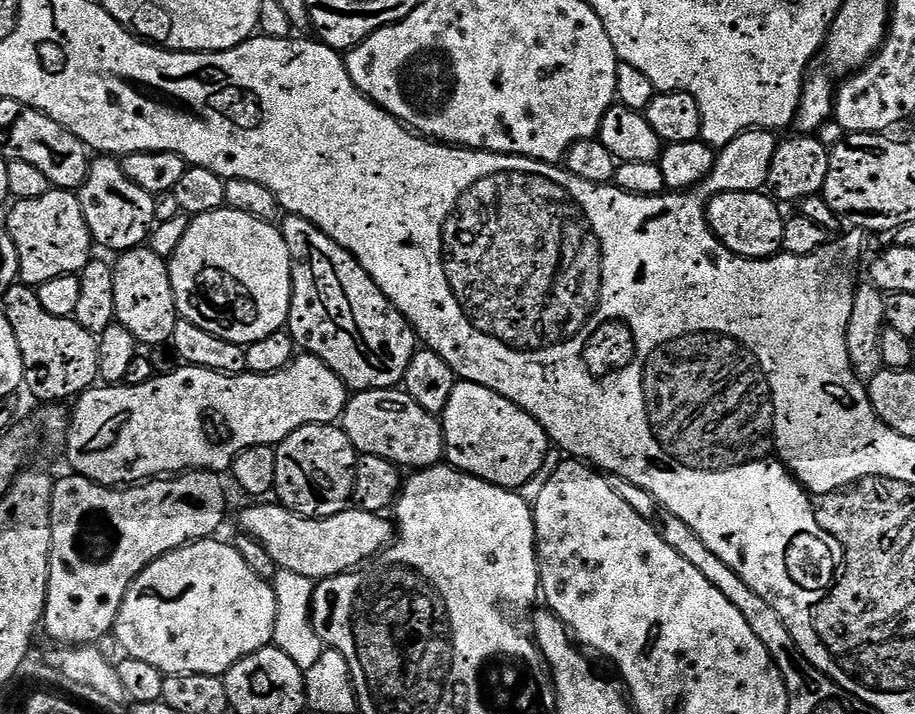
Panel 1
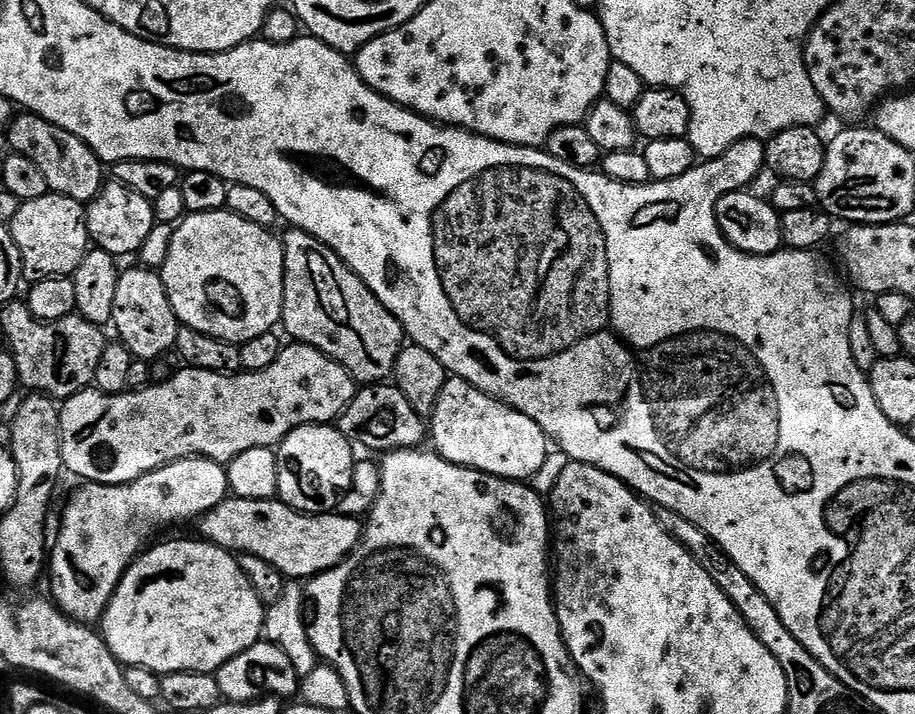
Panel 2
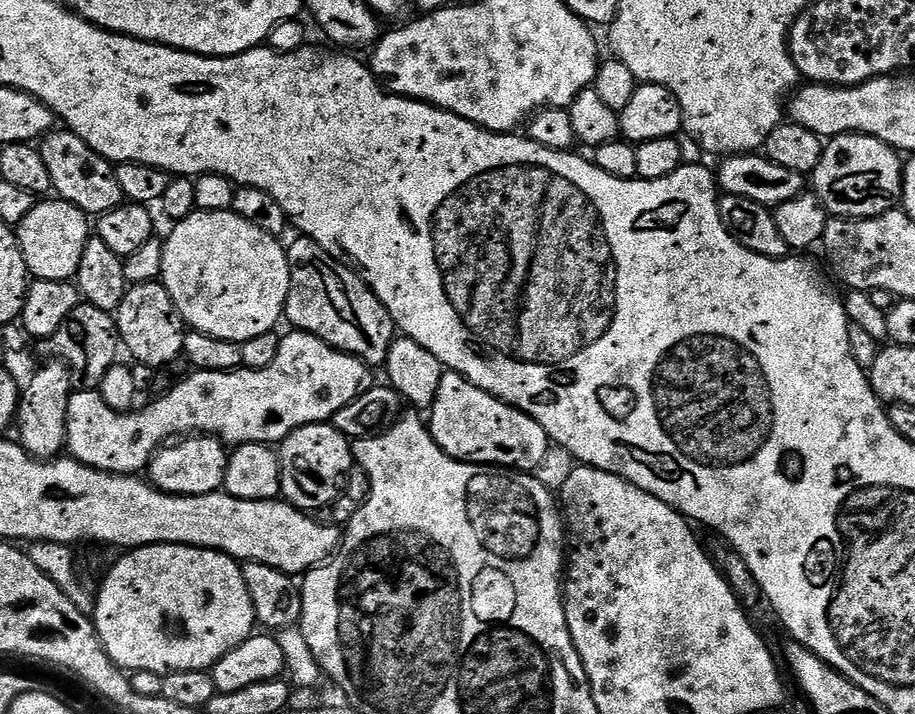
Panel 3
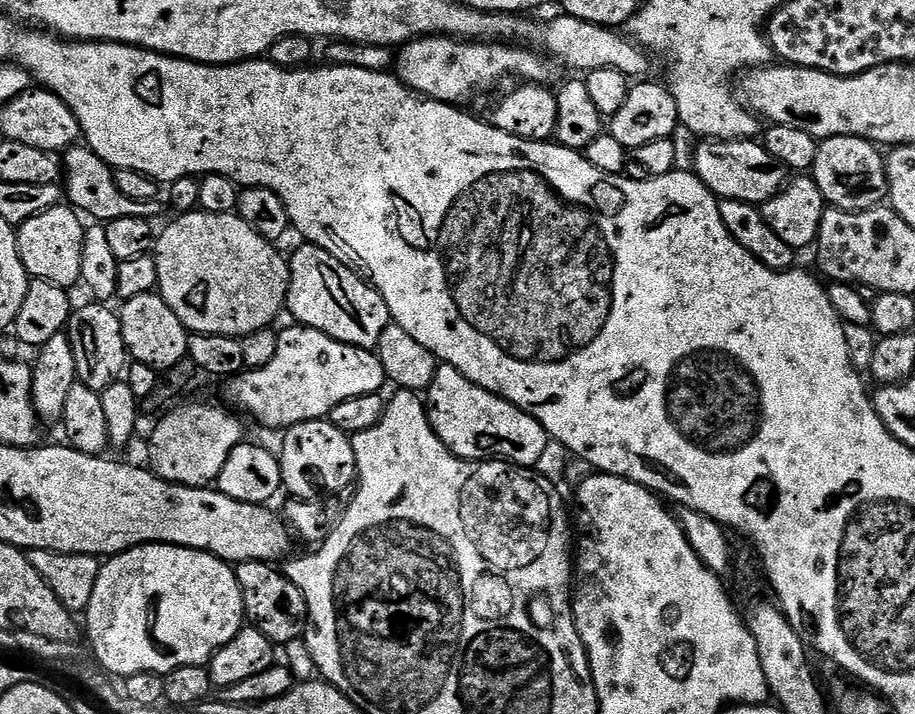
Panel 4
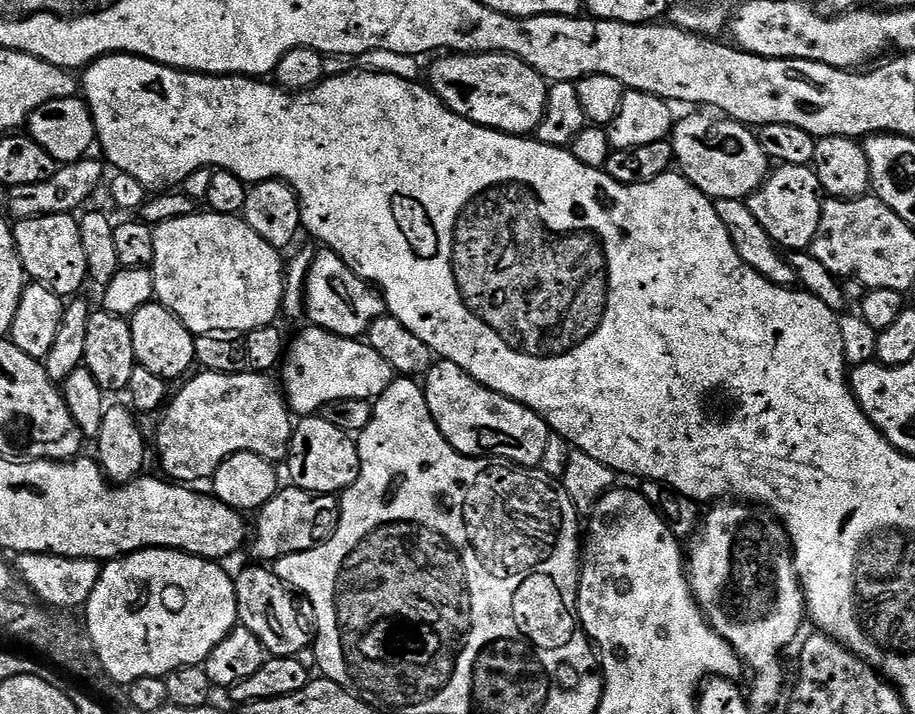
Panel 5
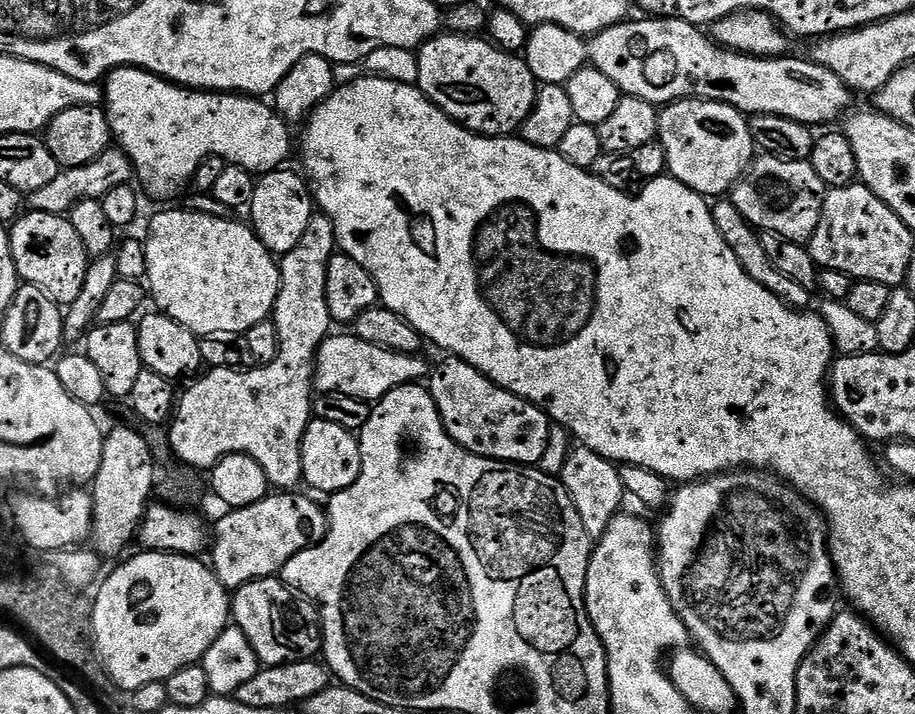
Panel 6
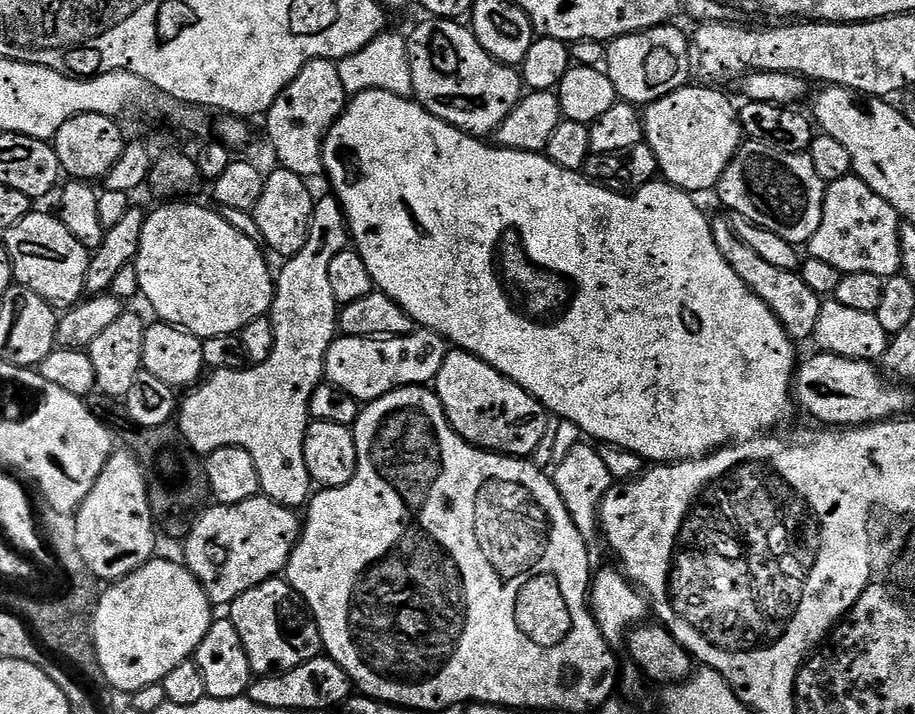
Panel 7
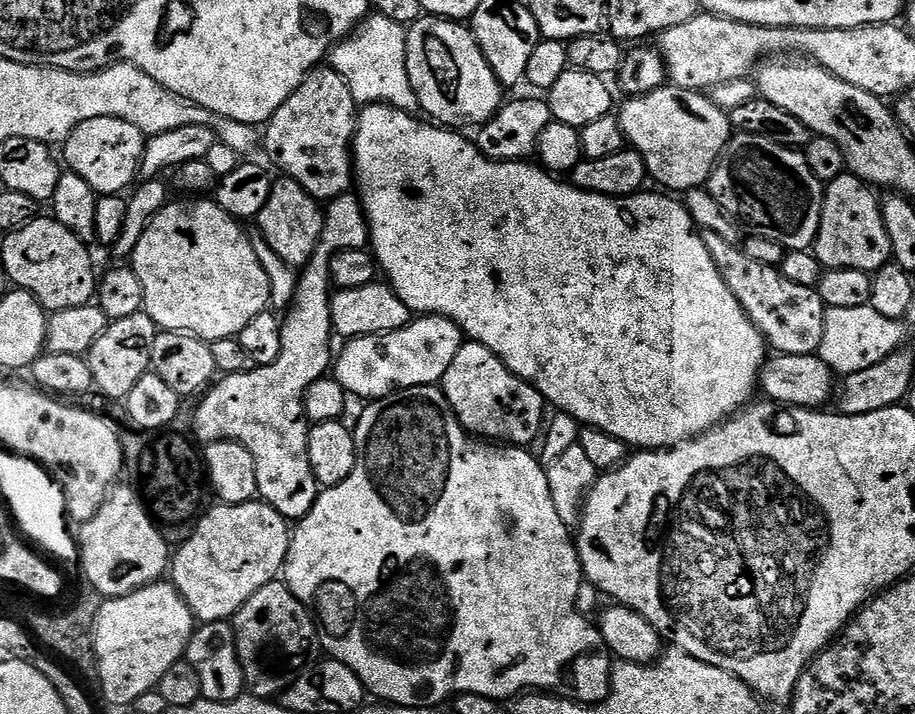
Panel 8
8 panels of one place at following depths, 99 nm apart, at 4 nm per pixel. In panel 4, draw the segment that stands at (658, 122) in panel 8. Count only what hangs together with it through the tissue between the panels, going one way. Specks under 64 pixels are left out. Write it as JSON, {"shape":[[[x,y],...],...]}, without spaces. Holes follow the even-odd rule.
{"shape":[[[755,139],[709,140],[701,145],[696,152],[694,171],[720,200],[737,200],[763,206],[767,200],[777,196],[790,179],[789,169]]]}

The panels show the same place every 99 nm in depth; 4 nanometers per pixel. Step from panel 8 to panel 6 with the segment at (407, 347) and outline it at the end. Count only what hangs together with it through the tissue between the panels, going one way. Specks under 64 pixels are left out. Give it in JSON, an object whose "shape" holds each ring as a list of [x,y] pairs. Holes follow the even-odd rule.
{"shape":[[[332,334],[316,351],[314,388],[317,393],[341,392],[350,398],[375,402],[402,384],[423,381],[423,376],[425,379],[429,375],[430,364],[422,357],[420,354],[407,356],[394,350],[386,350],[382,346],[374,346],[354,334]]]}

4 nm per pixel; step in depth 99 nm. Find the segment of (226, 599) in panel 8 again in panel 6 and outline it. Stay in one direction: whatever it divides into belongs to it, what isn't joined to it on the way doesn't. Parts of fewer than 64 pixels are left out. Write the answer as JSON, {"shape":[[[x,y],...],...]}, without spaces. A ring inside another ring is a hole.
{"shape":[[[280,490],[269,494],[264,499],[254,502],[254,506],[242,506],[225,511],[224,517],[216,524],[216,532],[210,536],[210,567],[216,577],[224,583],[225,588],[235,590],[246,586],[255,580],[267,580],[283,573],[286,562],[297,556],[302,550],[313,548],[320,544],[328,533],[328,514],[323,507],[320,508],[311,500],[313,497],[299,496],[296,490]]]}

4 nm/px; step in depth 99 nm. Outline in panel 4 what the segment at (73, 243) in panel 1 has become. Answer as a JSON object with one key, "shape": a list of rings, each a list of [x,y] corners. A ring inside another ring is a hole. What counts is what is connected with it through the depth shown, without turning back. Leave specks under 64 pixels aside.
{"shape":[[[68,206],[51,208],[19,225],[16,233],[18,254],[29,277],[57,284],[65,290],[71,289],[71,284],[75,285],[79,281],[82,270],[82,242],[85,227],[85,221]]]}

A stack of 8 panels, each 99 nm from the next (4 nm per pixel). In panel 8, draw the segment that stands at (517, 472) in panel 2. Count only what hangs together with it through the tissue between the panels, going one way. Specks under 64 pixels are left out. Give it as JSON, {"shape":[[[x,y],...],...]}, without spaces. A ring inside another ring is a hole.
{"shape":[[[465,342],[454,354],[454,362],[450,362],[450,370],[446,370],[442,381],[444,397],[448,399],[448,406],[466,431],[477,438],[488,442],[499,442],[504,446],[532,446],[541,439],[542,429],[546,424],[546,401],[533,384],[527,384],[506,367],[496,355],[486,346],[475,342]]]}

